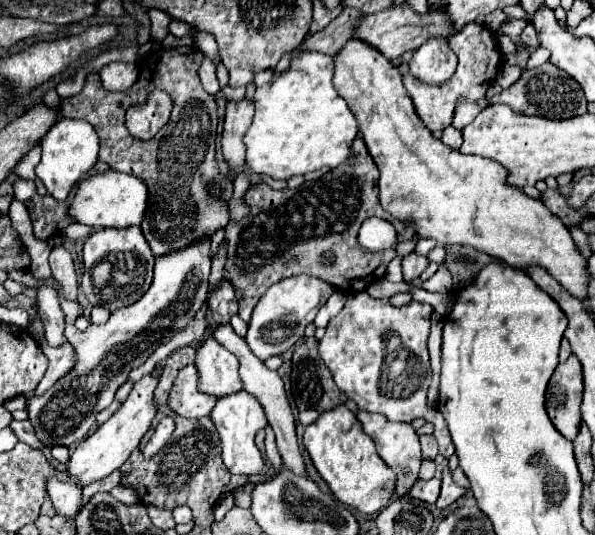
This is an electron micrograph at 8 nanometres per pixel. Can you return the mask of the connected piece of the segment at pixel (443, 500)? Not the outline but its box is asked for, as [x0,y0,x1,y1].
[437,469,465,509]

